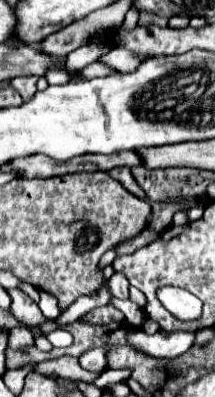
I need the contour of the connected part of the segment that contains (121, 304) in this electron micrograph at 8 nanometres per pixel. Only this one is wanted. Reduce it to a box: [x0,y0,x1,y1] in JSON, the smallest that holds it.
[109,297,145,327]

